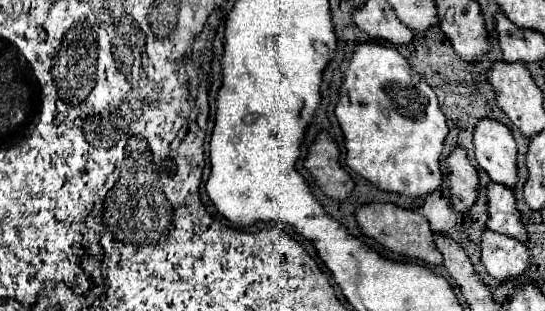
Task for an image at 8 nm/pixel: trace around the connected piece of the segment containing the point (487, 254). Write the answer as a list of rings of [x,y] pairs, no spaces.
[[[485,229],[479,241],[481,263],[487,273],[499,281],[519,277],[529,265],[527,247],[509,235]]]

